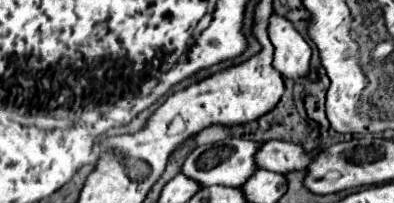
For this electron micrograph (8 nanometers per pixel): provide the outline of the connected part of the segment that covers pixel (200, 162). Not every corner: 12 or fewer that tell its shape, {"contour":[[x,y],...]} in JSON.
{"contour":[[226,138],[188,154],[182,174],[242,186],[264,142]]}

